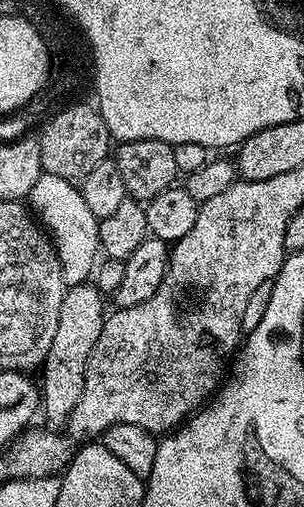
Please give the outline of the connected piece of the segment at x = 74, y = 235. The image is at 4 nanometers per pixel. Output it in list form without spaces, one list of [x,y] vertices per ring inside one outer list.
[[[43,174],[33,185],[29,196],[29,207],[44,232],[55,246],[57,257],[61,261],[63,282],[67,287],[86,283],[92,278],[97,267],[99,246],[99,220],[93,217],[89,205],[85,205],[82,190],[75,183],[65,181],[65,177],[53,177]]]

